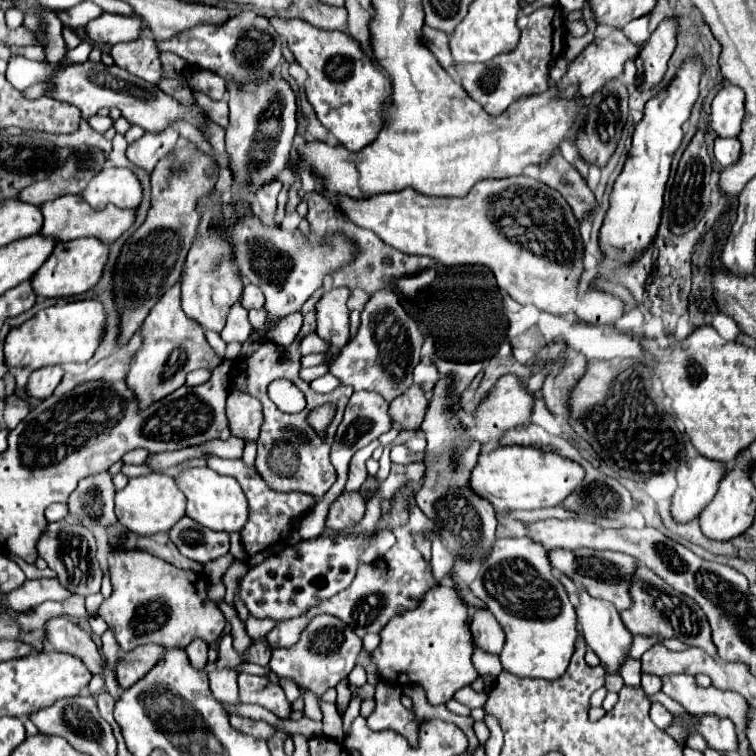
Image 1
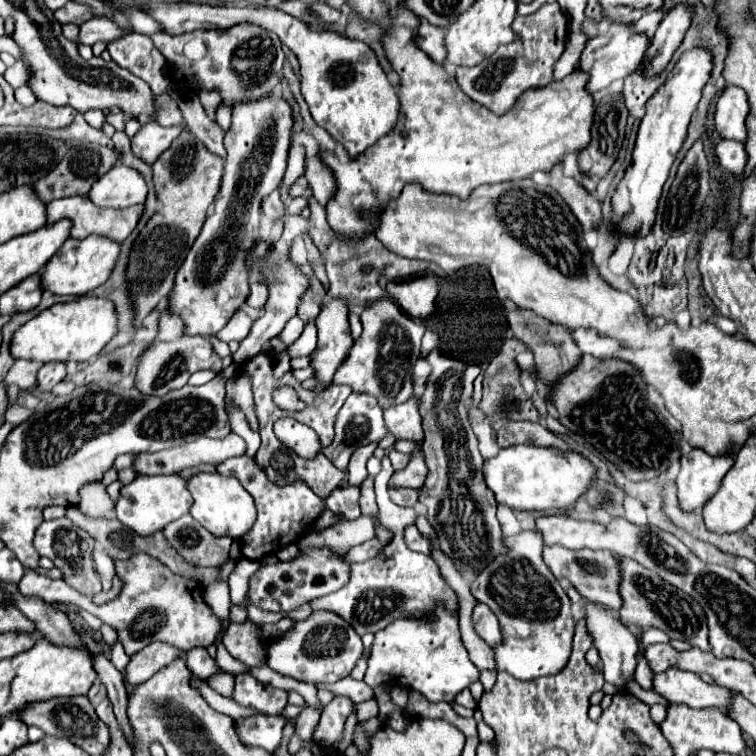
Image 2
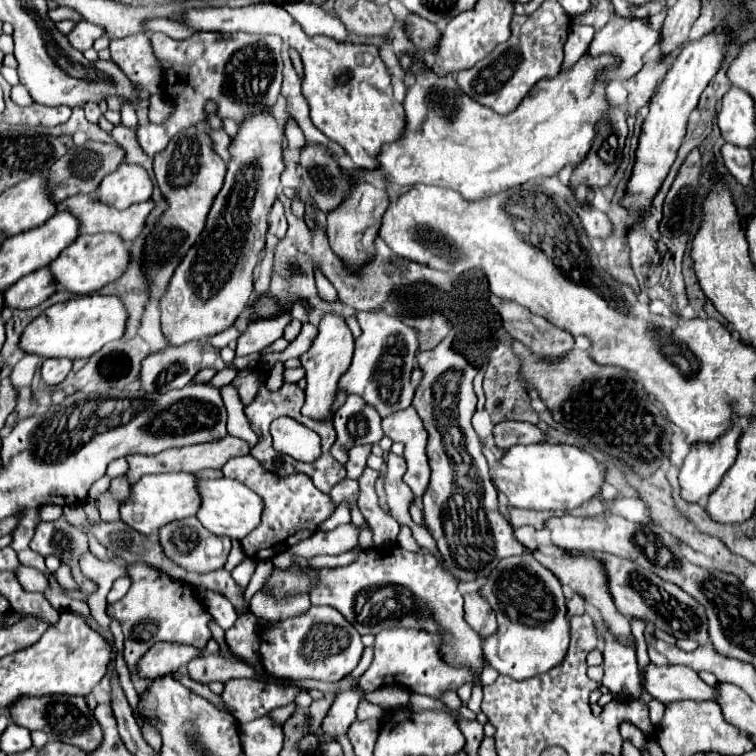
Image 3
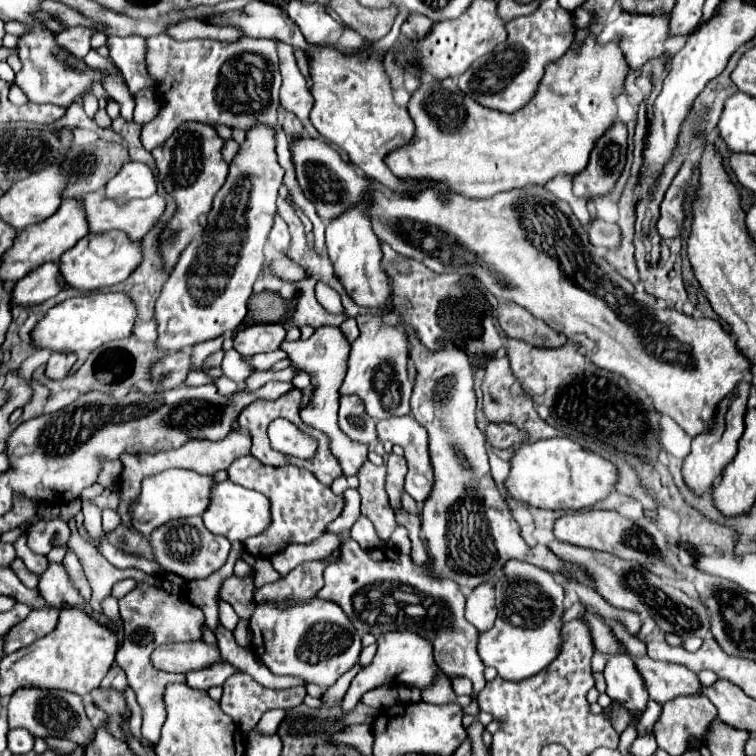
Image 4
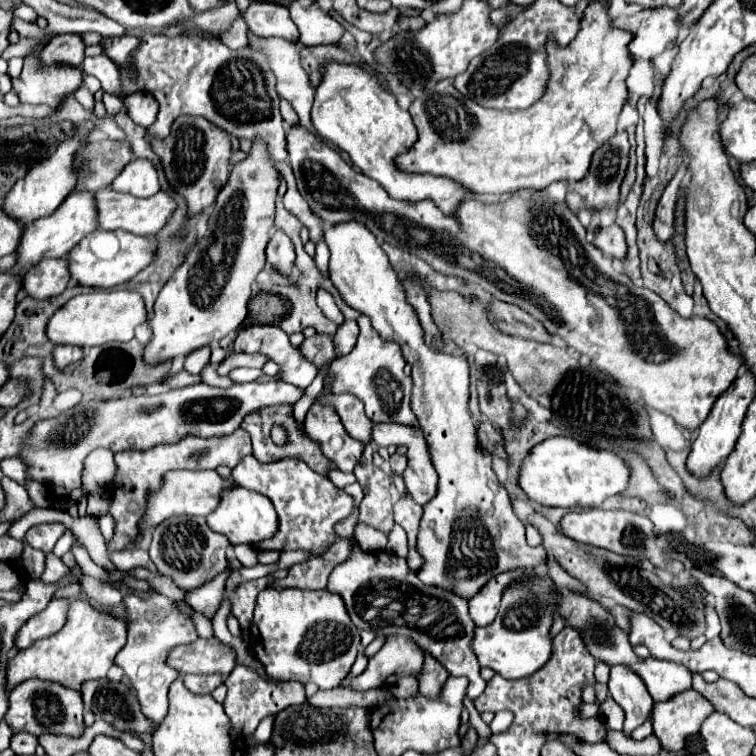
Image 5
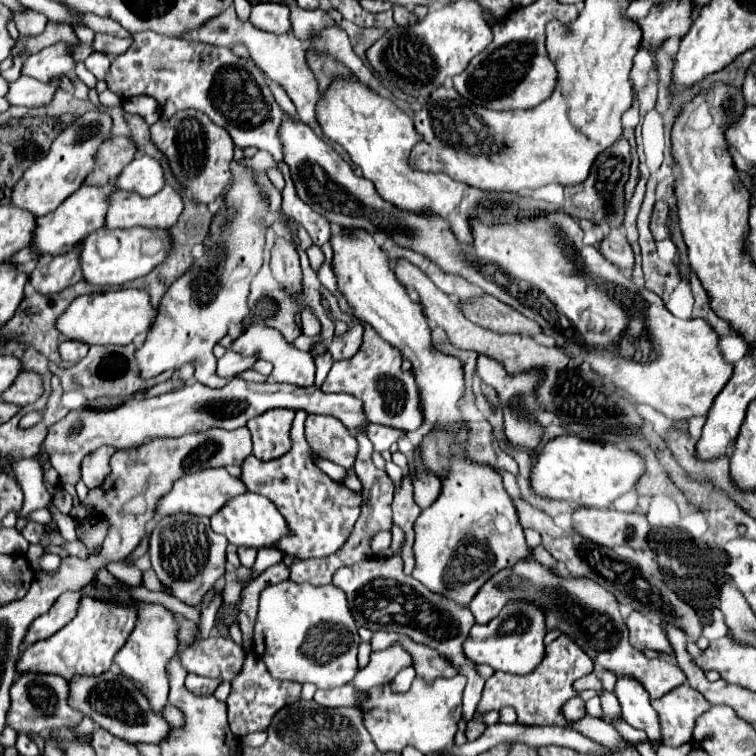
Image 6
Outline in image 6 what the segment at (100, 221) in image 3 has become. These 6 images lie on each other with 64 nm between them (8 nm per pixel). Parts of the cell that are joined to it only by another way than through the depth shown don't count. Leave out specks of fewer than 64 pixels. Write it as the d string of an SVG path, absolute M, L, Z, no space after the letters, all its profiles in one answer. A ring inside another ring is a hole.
M170 186L150 198L118 190L108 196L106 228L170 228L180 212L182 198Z

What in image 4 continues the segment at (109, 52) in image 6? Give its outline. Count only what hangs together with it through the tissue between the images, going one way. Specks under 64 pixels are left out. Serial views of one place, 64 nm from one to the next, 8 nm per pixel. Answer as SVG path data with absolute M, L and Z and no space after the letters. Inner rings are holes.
M110 36L108 38L110 58L122 72L132 94L142 90L154 90L150 72L146 72L146 38L144 36Z

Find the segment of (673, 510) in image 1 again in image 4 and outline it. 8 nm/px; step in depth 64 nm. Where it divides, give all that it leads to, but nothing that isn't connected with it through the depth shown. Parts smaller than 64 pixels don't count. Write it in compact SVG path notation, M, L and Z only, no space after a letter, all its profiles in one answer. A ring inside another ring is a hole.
M742 382L730 396L726 396L722 400L722 404L718 408L718 414L716 414L714 430L704 434L704 436L696 436L692 440L692 450L684 458L684 466L682 466L682 476L684 476L686 484L690 484L692 492L708 492L708 490L712 490L716 480L722 476L724 468L736 456L736 446L738 446L738 440L740 440L740 436L744 432L744 414L746 414L748 394L750 394L750 382Z

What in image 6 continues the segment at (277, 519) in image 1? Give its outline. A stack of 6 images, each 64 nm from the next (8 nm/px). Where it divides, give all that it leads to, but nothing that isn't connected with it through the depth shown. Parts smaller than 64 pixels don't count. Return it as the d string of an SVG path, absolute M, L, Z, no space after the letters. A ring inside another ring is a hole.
M302 408L296 410L296 418L294 418L294 424L292 424L294 448L288 454L284 454L276 460L270 460L270 462L262 462L256 456L248 456L242 464L240 480L246 484L246 488L250 492L270 498L276 504L276 508L280 510L280 514L286 518L288 536L278 540L278 550L282 550L284 554L292 554L296 558L322 558L322 556L330 556L332 552L336 552L346 542L354 522L360 516L360 504L348 504L346 498L344 498L344 492L352 492L352 490L348 490L344 484L332 482L318 466L312 464L312 458L310 458L312 450L310 450L310 446L304 438L304 420L306 420L306 416L308 414L302 412Z

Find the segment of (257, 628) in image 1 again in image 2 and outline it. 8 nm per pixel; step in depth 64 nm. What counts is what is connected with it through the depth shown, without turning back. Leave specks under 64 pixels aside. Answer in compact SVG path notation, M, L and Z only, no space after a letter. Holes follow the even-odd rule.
M252 604L248 606L248 622L252 622L254 626L258 626L258 628L262 628L262 626L266 626L266 624L276 624L280 618L284 618L286 614L274 614L274 612L264 612L264 610L260 610L260 608L254 608Z

